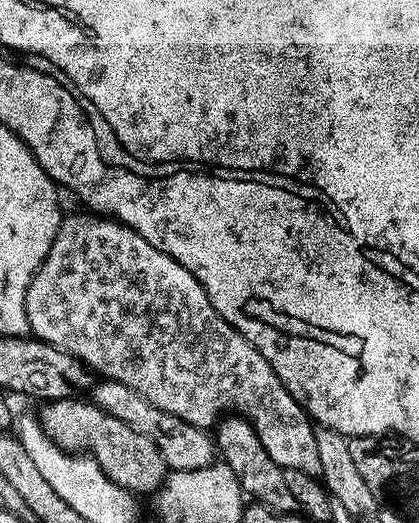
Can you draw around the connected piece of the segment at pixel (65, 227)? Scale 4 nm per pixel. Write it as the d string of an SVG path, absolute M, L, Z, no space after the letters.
M63 216L48 255L28 283L26 314L30 333L60 351L68 351L99 378L132 387L136 395L144 395L148 403L176 415L176 419L184 419L184 423L192 423L192 427L210 431L221 418L241 415L260 435L264 451L281 469L303 469L309 477L318 477L320 455L316 455L315 426L280 383L268 359L218 314L204 287L179 261L152 247L148 239L117 220L94 220L98 221Z

